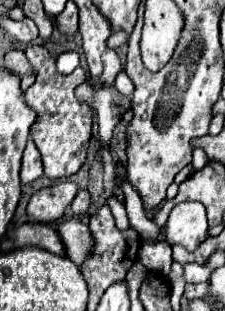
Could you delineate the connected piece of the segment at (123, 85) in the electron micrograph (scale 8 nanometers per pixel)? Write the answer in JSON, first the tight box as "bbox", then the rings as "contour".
{"bbox":[114,70,132,94],"contour":[[[122,70],[118,76],[116,76],[116,82],[114,82],[114,86],[122,92],[122,94],[132,94],[132,80],[128,78],[128,74]]]}

